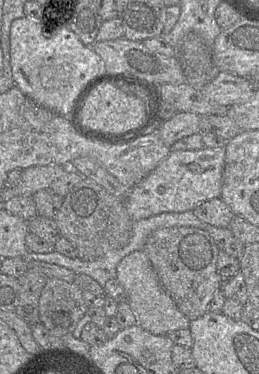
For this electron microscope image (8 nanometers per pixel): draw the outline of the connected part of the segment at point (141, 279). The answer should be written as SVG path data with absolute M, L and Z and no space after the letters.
M143 250L133 251L117 265L116 277L126 293L136 323L154 335L166 335L169 332L189 328L190 321L176 306L175 302L161 285L159 278Z

